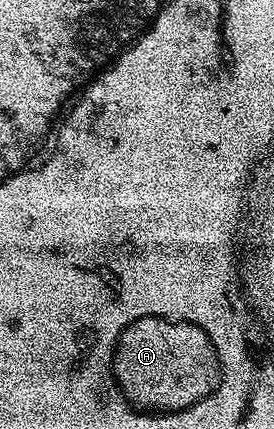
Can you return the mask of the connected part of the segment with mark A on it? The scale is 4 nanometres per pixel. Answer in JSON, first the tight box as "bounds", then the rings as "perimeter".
{"bounds":[114,316,222,412],"perimeter":[[[150,316],[138,319],[121,333],[115,345],[114,380],[127,404],[143,412],[170,412],[217,392],[222,365],[208,335],[195,324]]]}

